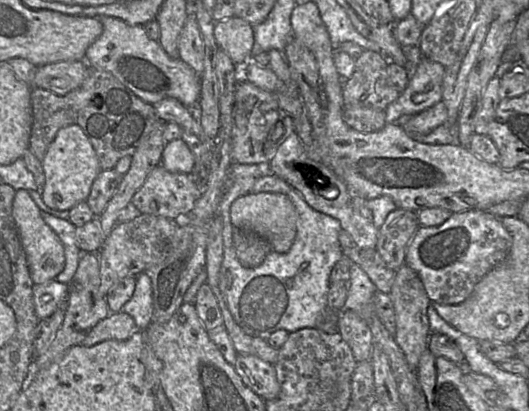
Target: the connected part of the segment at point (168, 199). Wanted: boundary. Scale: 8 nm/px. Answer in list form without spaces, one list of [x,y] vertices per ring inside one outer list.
[[[162,165],[155,166],[131,203],[144,214],[182,220],[193,209],[201,187],[192,175],[173,173]]]

